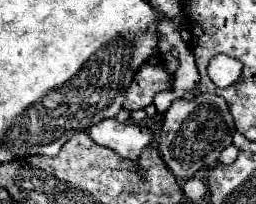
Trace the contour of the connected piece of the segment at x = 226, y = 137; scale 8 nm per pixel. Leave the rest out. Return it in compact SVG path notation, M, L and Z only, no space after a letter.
M201 94L195 102L173 100L163 116L163 126L159 134L159 152L169 166L169 170L187 180L205 166L215 166L223 148L231 144L235 122L231 120L227 102L215 94Z

